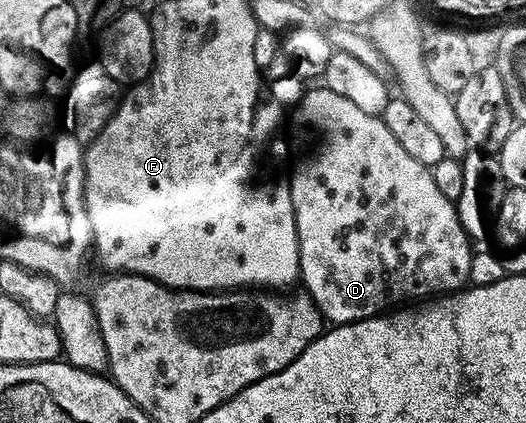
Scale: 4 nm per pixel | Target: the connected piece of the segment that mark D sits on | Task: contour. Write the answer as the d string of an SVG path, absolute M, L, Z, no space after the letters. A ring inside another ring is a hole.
M324 86L310 87L300 104L296 105L295 112L297 112L297 124L301 127L302 134L309 136L310 142L313 143L298 158L297 165L294 168L292 165L289 185L291 202L295 206L295 222L299 238L299 262L301 263L299 280L304 291L308 292L317 309L321 311L322 317L333 326L353 324L357 320L379 316L390 310L412 305L414 302L425 302L430 298L440 298L462 291L469 284L469 271L474 249L471 247L468 234L465 233L459 222L456 203L443 198L439 186L435 186L432 171L425 165L415 162L415 158L411 158L411 154L407 154L407 150L403 150L403 146L399 146L395 134L391 134L391 130L387 130L384 119L381 116L366 114L364 110L359 110L359 106L354 106L348 98L343 98L339 94L335 94L335 90Z

